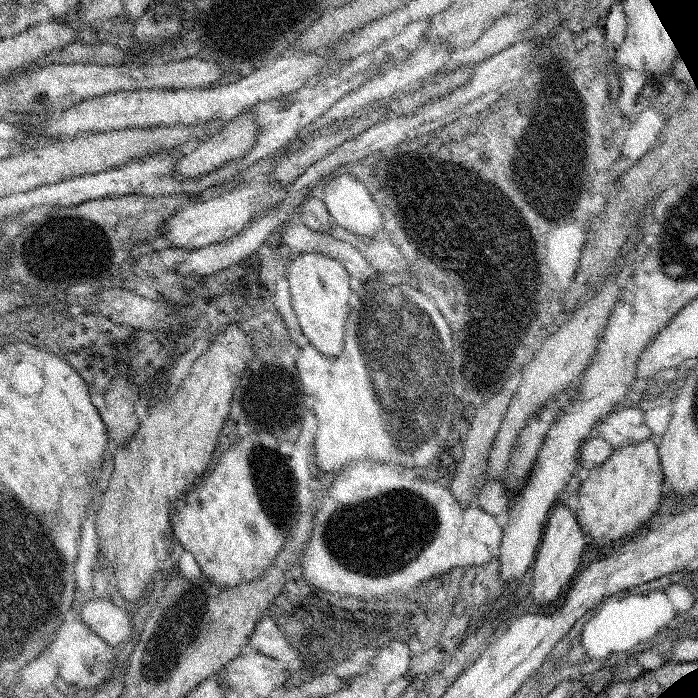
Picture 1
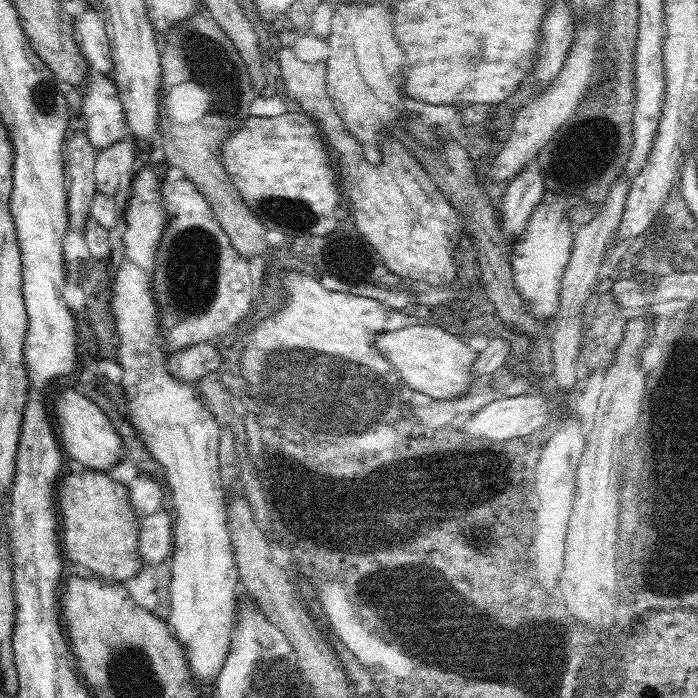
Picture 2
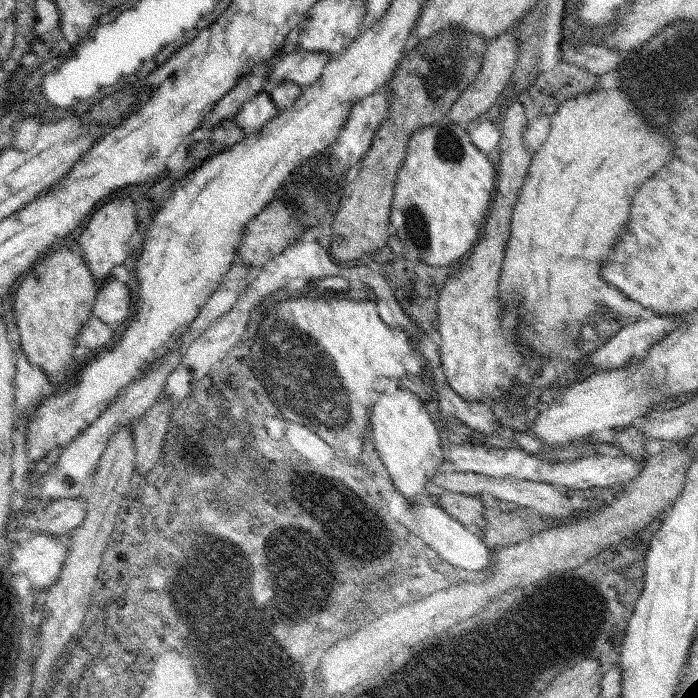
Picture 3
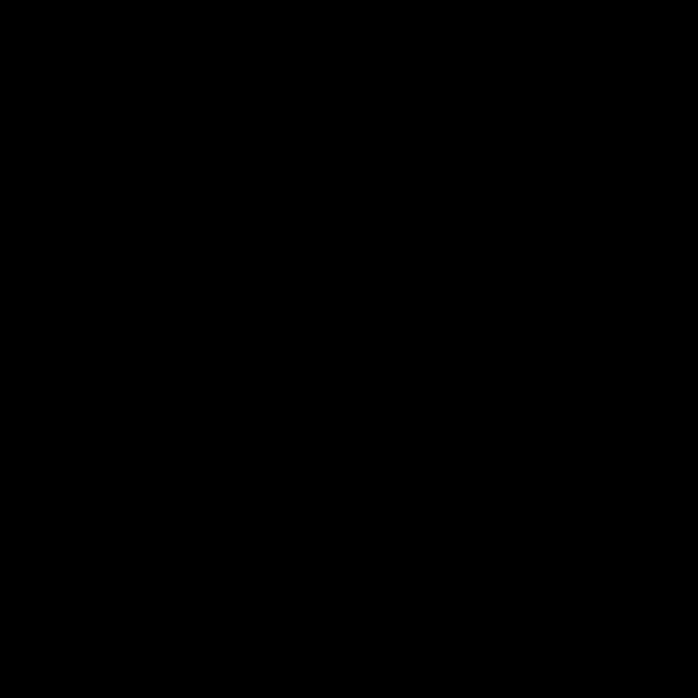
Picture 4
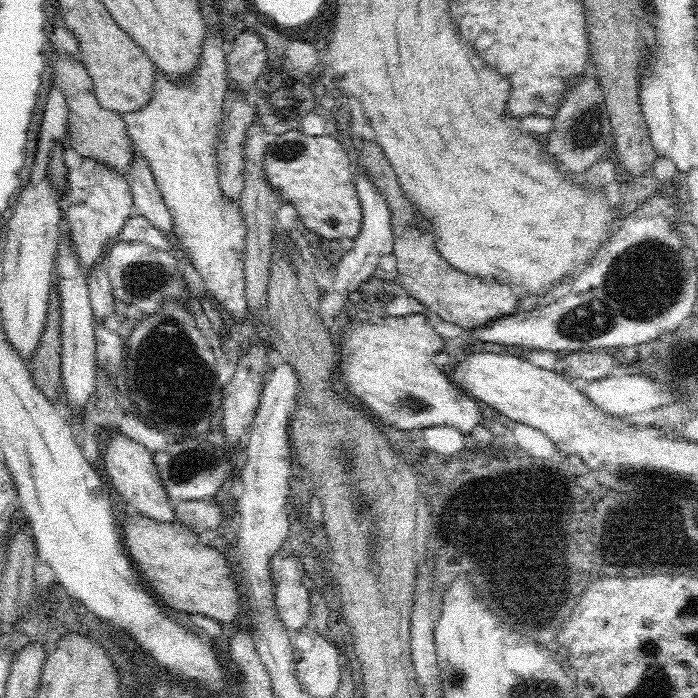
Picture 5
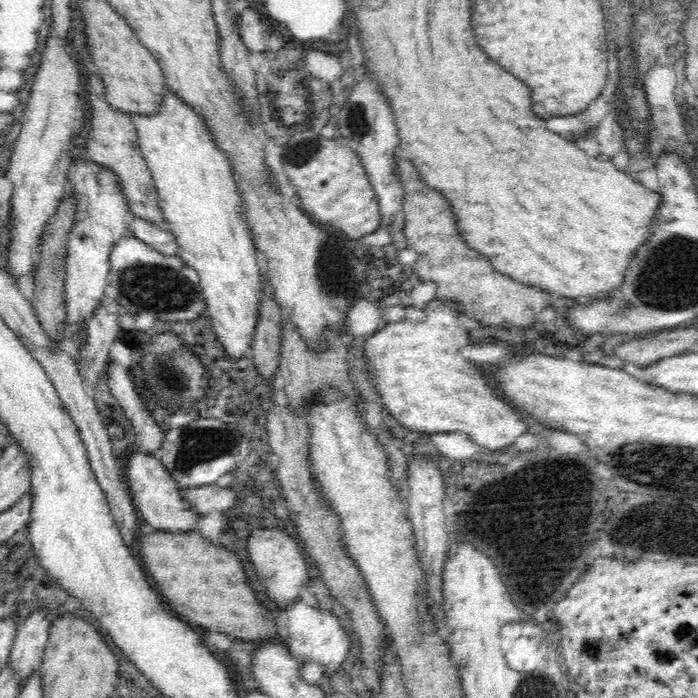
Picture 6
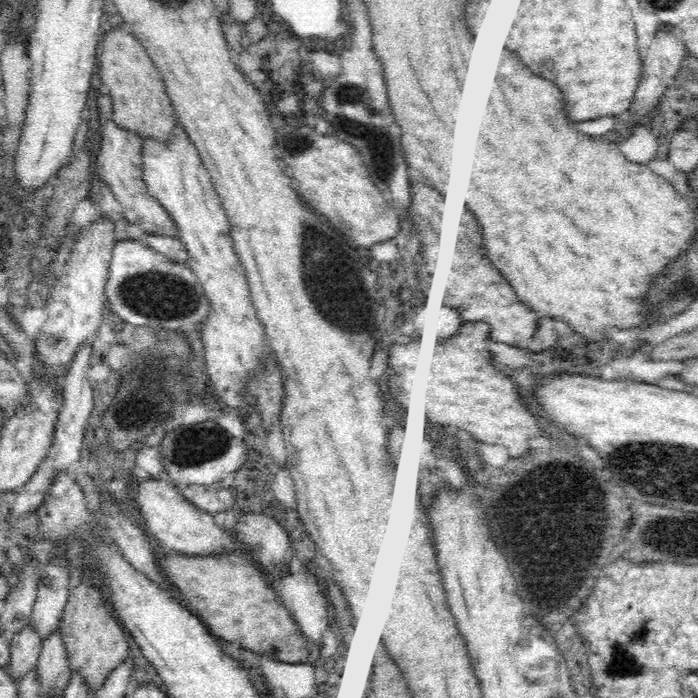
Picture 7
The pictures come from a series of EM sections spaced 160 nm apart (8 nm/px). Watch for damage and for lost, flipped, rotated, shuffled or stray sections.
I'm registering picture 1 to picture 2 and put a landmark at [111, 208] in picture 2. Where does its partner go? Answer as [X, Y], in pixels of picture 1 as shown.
[363, 639]

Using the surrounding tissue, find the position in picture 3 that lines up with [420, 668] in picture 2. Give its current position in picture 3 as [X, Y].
[157, 616]

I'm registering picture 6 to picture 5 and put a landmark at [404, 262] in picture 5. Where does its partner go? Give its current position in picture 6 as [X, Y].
[409, 244]

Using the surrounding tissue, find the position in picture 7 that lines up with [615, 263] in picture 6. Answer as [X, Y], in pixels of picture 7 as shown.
[608, 274]

